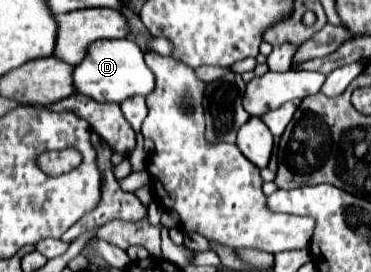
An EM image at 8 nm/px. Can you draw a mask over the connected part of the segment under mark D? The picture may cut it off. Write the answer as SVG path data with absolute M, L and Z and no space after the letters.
M131 39L95 41L89 47L87 57L77 65L73 73L73 81L79 93L89 95L91 99L101 103L121 103L133 95L147 97L149 93L153 93L153 87L155 87L155 75L147 67L143 59L143 51Z

